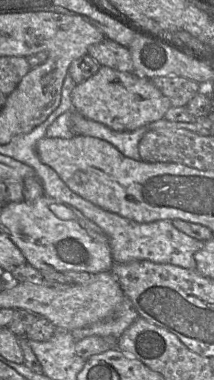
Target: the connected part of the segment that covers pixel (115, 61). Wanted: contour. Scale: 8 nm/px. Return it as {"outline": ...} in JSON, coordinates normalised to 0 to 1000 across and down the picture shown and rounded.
{"outline":[[[491,100],[411,126],[416,142],[467,174],[500,174],[561,189],[626,189],[598,124]]]}

